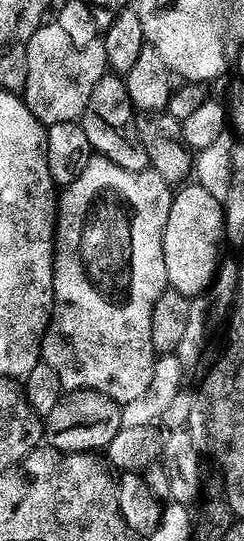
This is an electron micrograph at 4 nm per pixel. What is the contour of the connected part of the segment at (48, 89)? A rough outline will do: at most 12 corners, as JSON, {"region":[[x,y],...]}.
{"region":[[40,24],[24,104],[45,125],[77,122],[108,71],[99,34]]}

